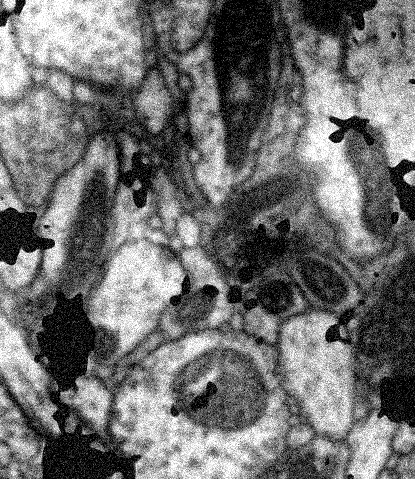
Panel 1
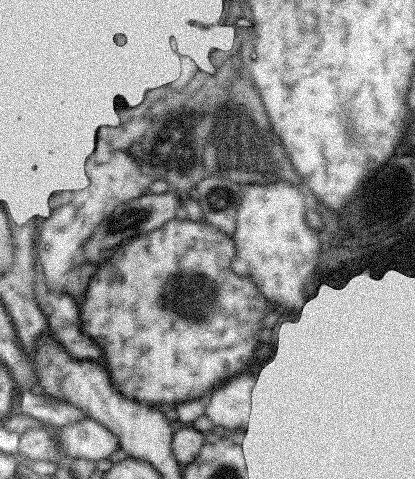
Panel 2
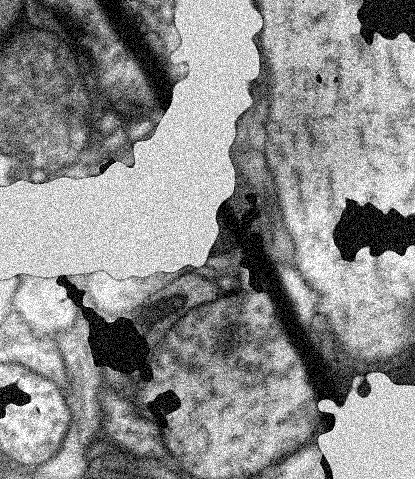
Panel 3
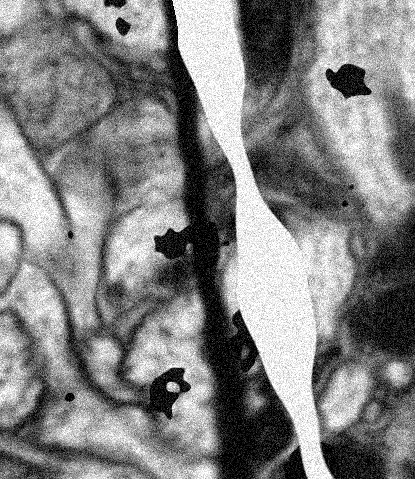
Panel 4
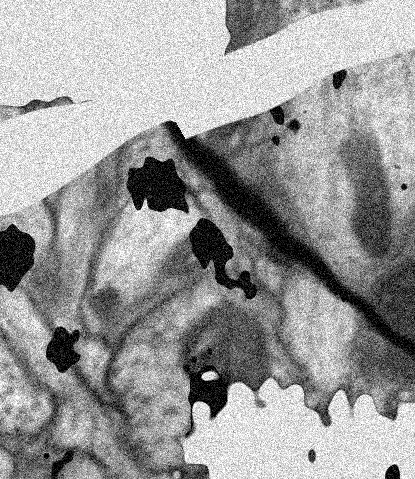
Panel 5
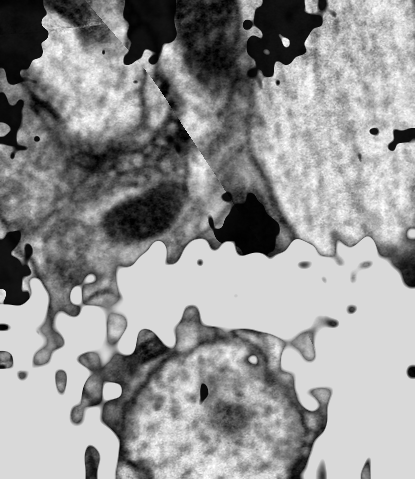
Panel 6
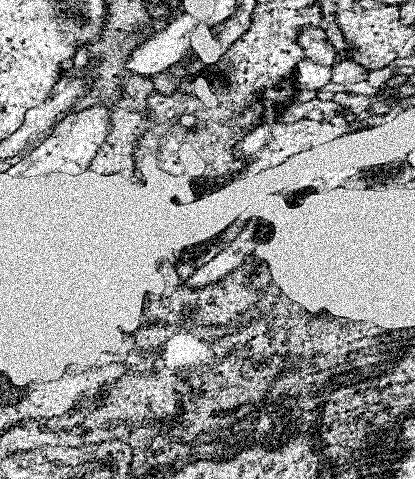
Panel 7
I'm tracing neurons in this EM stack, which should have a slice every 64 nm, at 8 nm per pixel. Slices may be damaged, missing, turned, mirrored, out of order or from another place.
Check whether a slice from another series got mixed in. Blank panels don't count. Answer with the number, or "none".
7

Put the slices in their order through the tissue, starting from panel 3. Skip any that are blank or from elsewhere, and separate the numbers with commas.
3, 6, 2, 4, 5, 1

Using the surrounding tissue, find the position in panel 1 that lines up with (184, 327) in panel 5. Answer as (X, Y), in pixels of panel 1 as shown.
(179, 370)

